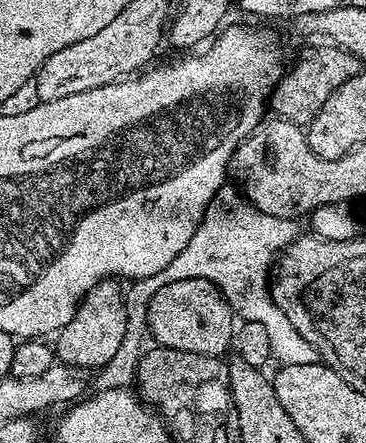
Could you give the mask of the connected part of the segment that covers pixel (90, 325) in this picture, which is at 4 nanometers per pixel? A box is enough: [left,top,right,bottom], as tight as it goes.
[54,277,128,369]

